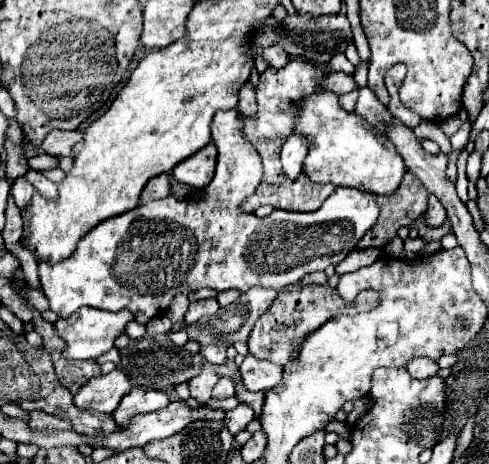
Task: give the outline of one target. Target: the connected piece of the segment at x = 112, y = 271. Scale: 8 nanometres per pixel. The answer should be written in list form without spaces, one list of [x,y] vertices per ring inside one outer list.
[[[219,110],[211,122],[211,134],[219,150],[217,172],[199,200],[175,200],[169,196],[157,202],[147,202],[147,206],[137,206],[97,224],[79,240],[71,258],[57,264],[39,262],[39,282],[49,298],[49,308],[57,316],[69,318],[81,306],[111,312],[127,308],[135,314],[137,322],[147,324],[151,318],[163,316],[171,298],[179,292],[185,294],[199,288],[213,288],[217,292],[235,288],[239,292],[247,292],[255,286],[279,286],[281,290],[297,284],[309,272],[325,270],[327,266],[337,266],[343,262],[363,234],[377,222],[379,206],[373,194],[355,188],[337,188],[315,212],[271,212],[265,218],[241,212],[241,202],[245,202],[263,180],[261,158],[251,142],[243,136],[243,122],[237,110]]]

